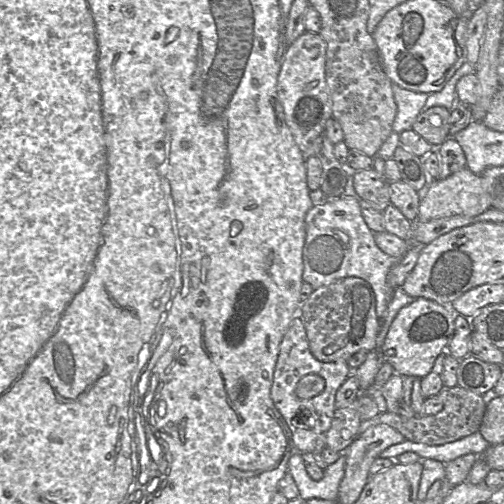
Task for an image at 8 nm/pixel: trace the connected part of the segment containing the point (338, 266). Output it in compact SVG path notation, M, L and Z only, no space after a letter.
M356 196L328 200L319 206L312 205L305 217L305 229L303 282L310 284L315 290L346 277L358 277L367 281L375 293L376 315L379 319L379 330L374 349L379 351L382 357L381 347L394 318L401 308L415 300L402 287L397 287L387 307L387 275L401 258L385 254L376 245L375 233L369 229L362 217L359 199Z

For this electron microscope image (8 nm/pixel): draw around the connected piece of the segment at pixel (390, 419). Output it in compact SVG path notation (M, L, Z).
M457 385L452 388L444 387L444 392L444 407L439 413L431 416L415 415L413 418L404 418L398 413L379 412L377 416L361 422L358 435L363 434L371 427L388 425L401 433L406 440L426 445L443 445L479 431L486 408L482 395L478 395Z

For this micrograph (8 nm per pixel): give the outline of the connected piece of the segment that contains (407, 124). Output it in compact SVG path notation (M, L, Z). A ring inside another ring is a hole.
M392 83L392 90L397 105L397 114L392 129L395 133L401 134L403 131L412 129L412 125L422 112L429 94L407 90L395 83Z

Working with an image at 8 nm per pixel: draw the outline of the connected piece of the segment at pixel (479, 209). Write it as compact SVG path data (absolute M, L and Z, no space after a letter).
M468 168L450 175L442 180L431 180L427 191L420 201L418 222L426 223L433 219L452 216L475 217L491 208L491 197L484 188L484 180Z

